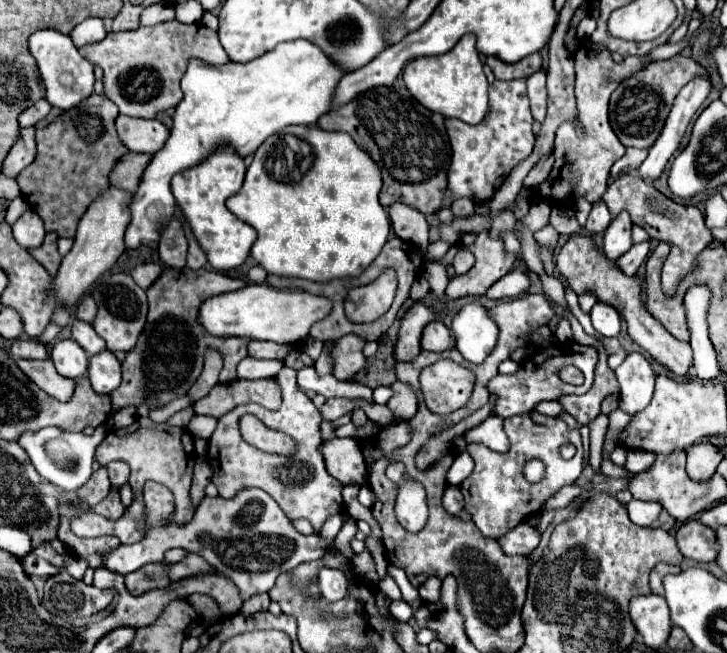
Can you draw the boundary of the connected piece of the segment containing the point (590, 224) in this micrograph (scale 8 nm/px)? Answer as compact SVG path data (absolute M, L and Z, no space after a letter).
M597 201L589 213L589 219L587 219L587 225L585 229L589 233L599 233L599 231L605 231L605 227L611 223L611 213L607 207L603 207L603 201Z

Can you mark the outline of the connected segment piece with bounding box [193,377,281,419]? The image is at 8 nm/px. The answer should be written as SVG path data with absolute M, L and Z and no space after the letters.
M273 377L265 379L235 379L233 383L219 383L211 393L199 399L193 409L201 415L211 415L215 419L223 417L241 403L259 403L267 409L279 409L281 391L273 385Z

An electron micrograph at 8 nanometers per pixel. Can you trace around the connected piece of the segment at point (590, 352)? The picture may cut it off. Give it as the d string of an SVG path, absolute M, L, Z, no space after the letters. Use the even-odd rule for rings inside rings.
M567 341L567 343L555 343L549 349L539 349L535 351L531 357L527 357L523 361L523 367L519 373L515 375L497 375L489 381L489 393L497 393L499 401L495 403L495 415L503 415L503 417L513 417L513 415L523 415L527 411L533 411L533 407L539 401L551 401L551 399L559 399L561 395L583 395L591 385L593 385L593 371L597 365L597 351L595 347L585 347L579 345L575 341ZM567 365L575 365L585 373L585 383L581 387L575 385L567 385L565 381L559 377L559 369L567 367Z

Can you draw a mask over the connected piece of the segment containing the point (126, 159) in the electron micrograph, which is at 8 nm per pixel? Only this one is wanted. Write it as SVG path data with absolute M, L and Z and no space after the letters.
M143 153L123 155L123 159L119 159L119 163L115 163L115 171L111 171L109 183L113 187L133 193L137 189L139 177L141 177L145 165L149 163L149 159L151 159L151 155L143 155Z

